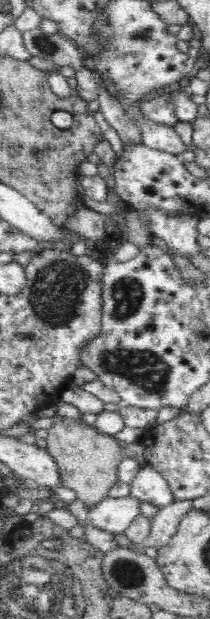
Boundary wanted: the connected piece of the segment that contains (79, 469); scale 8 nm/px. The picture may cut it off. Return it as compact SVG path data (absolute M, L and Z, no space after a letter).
M59 417L48 429L46 442L46 450L57 463L61 485L72 489L76 493L75 499L83 502L89 511L109 495L118 481L118 467L125 457L118 440L102 434L95 425L87 426L83 420Z

